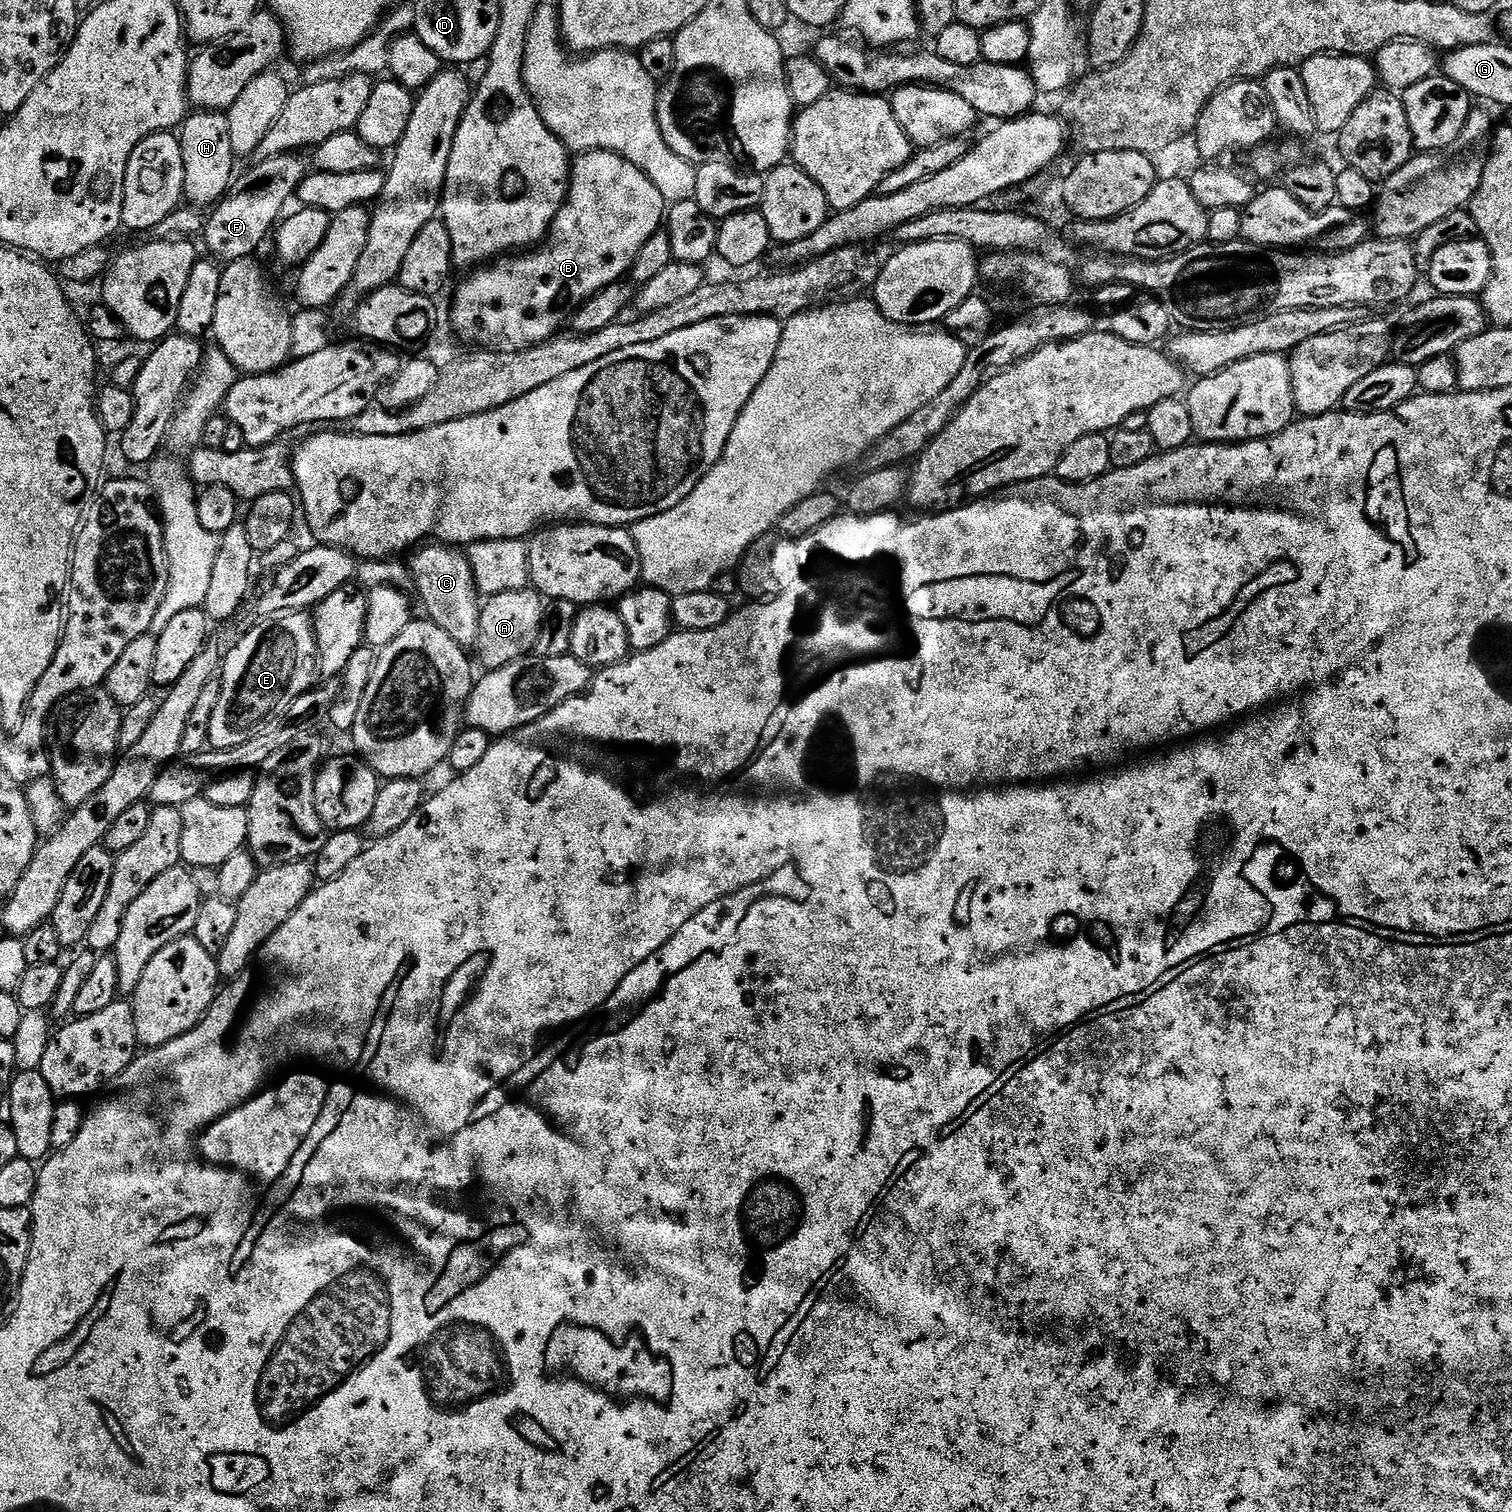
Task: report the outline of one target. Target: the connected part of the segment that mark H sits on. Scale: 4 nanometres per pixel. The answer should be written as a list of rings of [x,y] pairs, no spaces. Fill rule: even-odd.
[[[196,110],[185,119],[178,132],[184,167],[184,200],[192,206],[215,206],[229,195],[234,184],[232,171],[238,157],[230,146],[230,126],[223,112]]]

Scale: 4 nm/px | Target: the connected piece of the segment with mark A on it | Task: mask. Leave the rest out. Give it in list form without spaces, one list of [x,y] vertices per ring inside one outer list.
[[[531,586],[499,592],[483,601],[474,648],[475,651],[480,651],[480,660],[485,664],[485,669],[501,668],[510,662],[521,660],[535,649],[538,630],[544,617],[544,605],[540,593]]]

